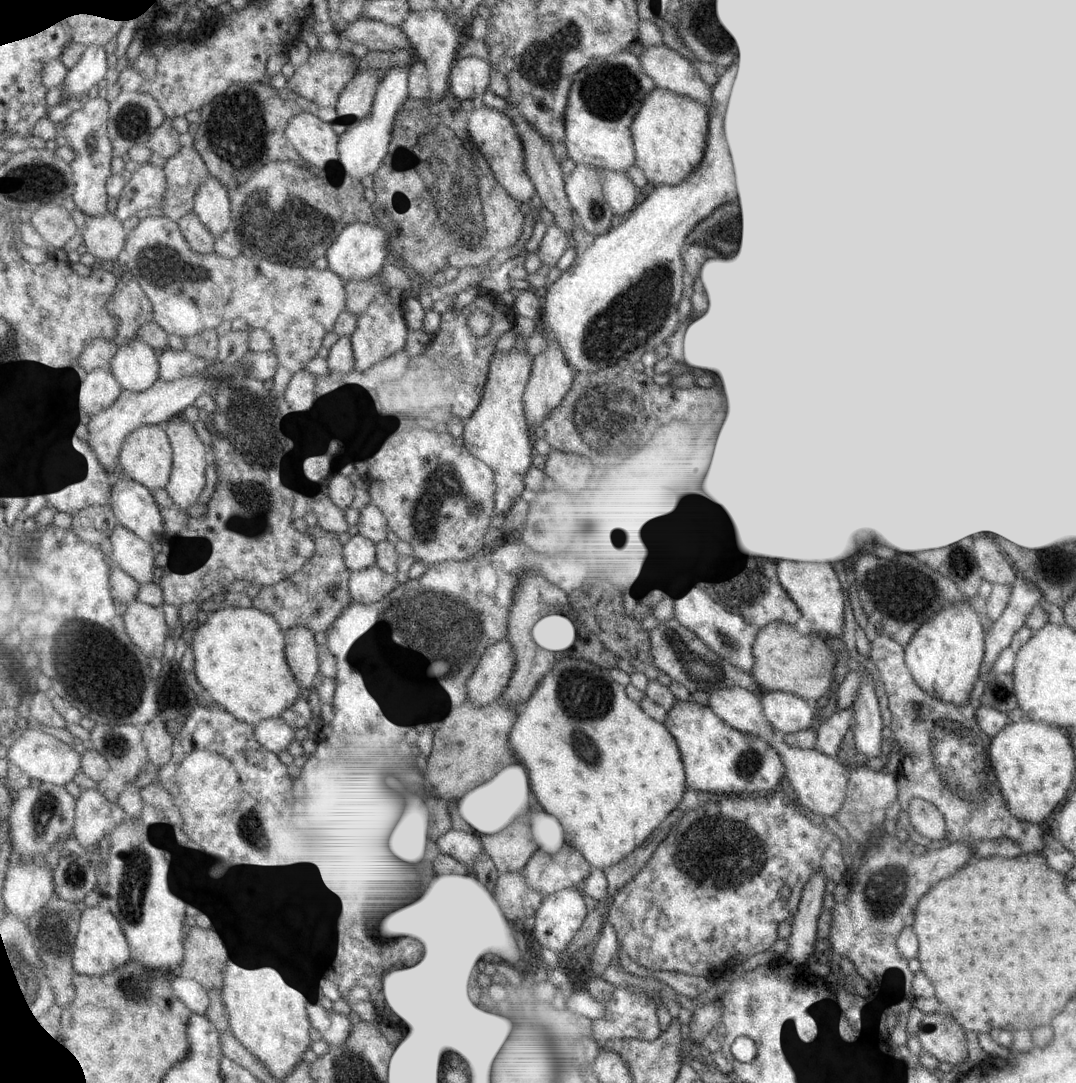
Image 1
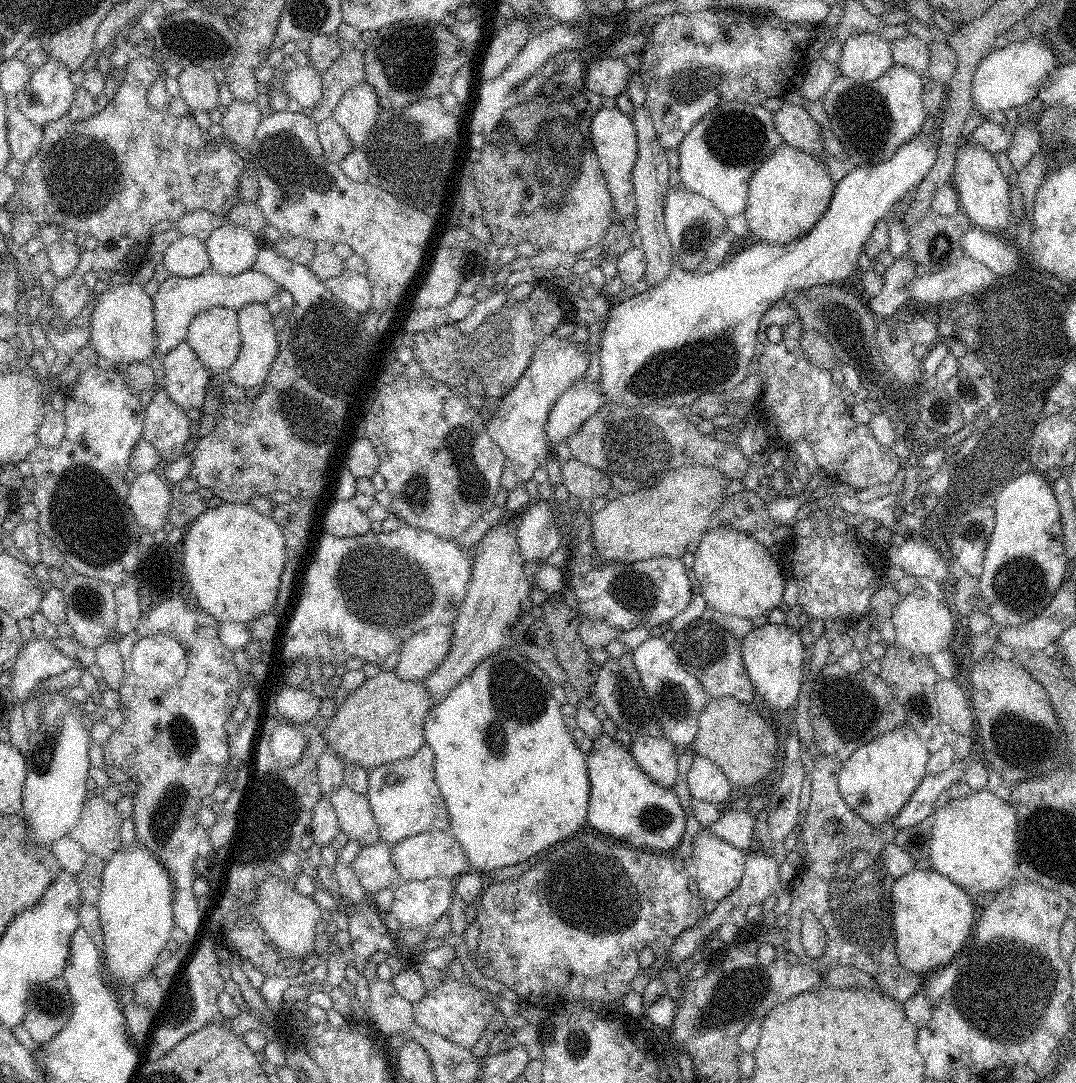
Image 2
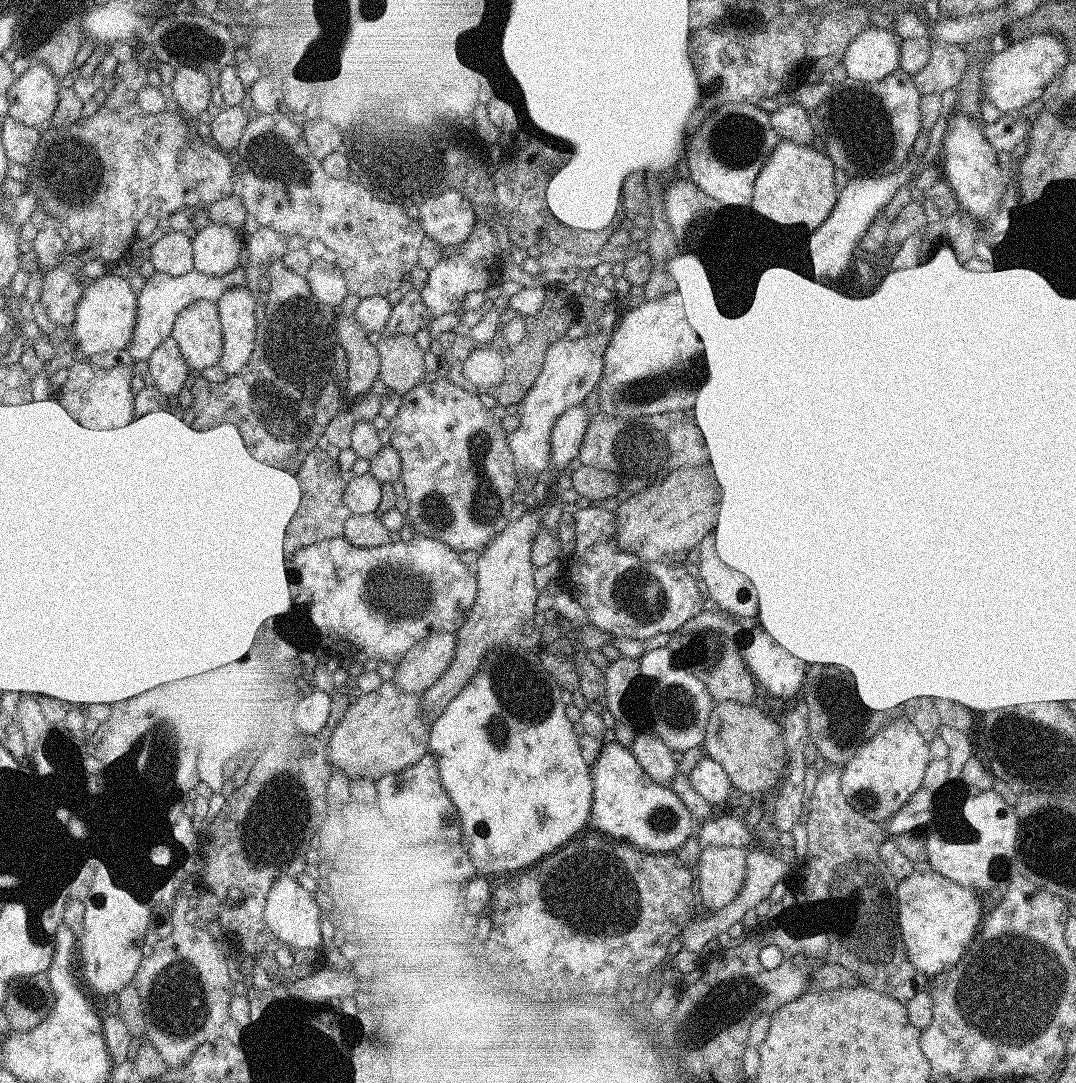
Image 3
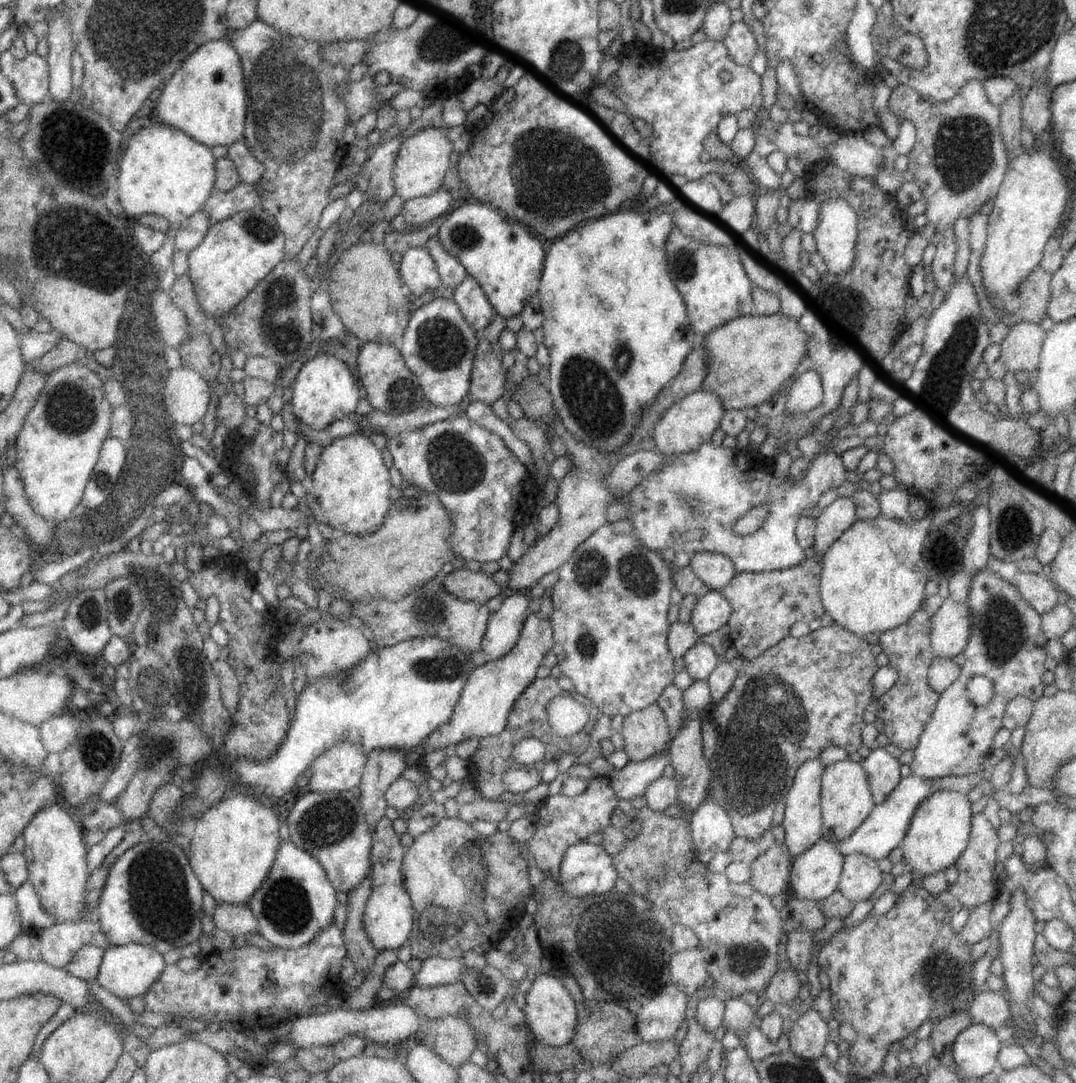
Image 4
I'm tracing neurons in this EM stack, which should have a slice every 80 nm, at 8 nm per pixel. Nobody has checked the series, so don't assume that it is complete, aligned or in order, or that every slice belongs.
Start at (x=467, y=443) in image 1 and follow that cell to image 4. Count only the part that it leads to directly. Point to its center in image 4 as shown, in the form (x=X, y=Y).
(x=486, y=700)

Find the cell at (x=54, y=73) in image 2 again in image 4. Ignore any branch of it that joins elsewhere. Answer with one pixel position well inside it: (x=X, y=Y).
(x=973, y=1051)

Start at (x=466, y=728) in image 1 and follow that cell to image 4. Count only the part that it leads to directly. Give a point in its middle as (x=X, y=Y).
(x=749, y=358)

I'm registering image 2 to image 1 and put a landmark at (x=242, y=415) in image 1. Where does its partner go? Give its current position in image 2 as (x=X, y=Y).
(x=325, y=331)

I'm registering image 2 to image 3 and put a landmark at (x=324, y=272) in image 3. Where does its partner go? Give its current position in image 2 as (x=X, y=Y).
(x=345, y=279)

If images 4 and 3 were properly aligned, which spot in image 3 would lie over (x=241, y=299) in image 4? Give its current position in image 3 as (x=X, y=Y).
(x=873, y=728)

